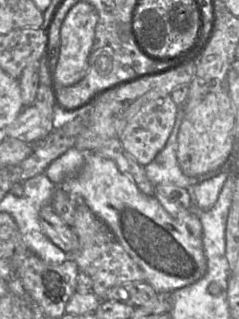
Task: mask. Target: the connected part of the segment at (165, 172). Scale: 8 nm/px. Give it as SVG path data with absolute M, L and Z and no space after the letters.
M178 105L175 124L166 145L148 165L144 166L148 180L154 185L174 184L179 187L192 188L198 182L206 180L219 172L213 171L198 177L190 177L182 171L177 159L177 137L185 116L183 105Z

